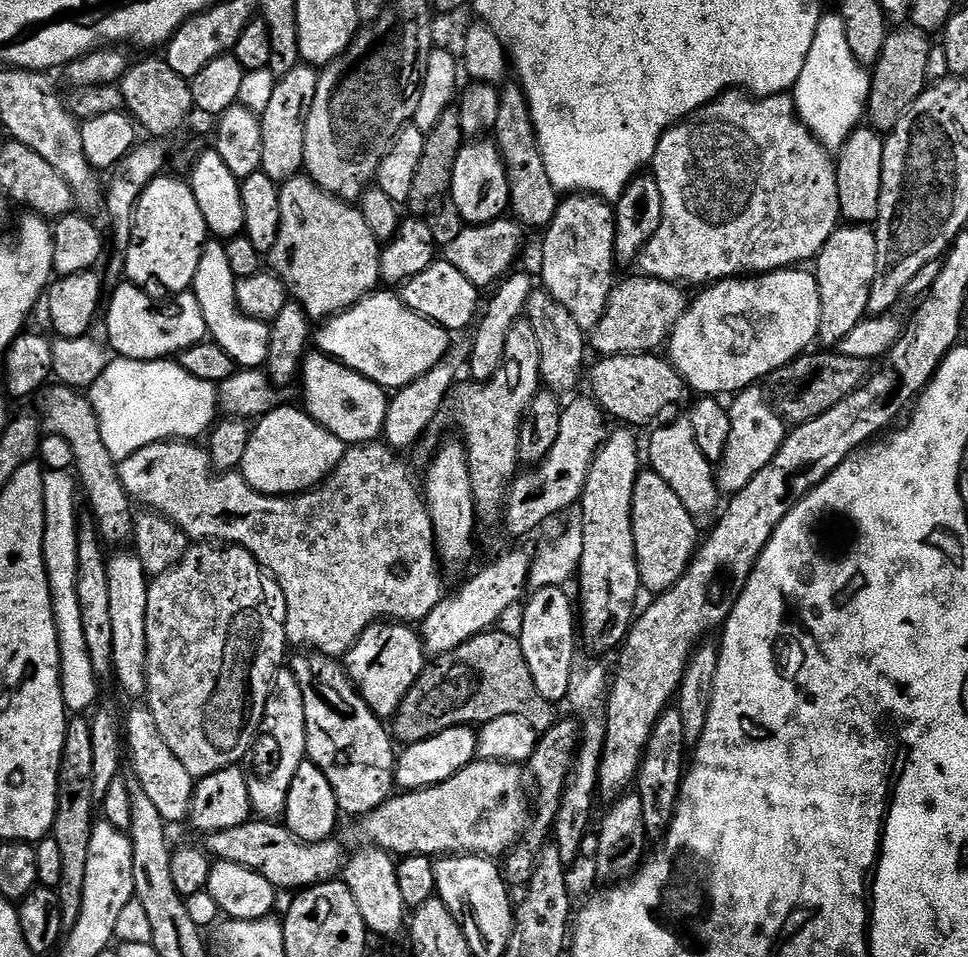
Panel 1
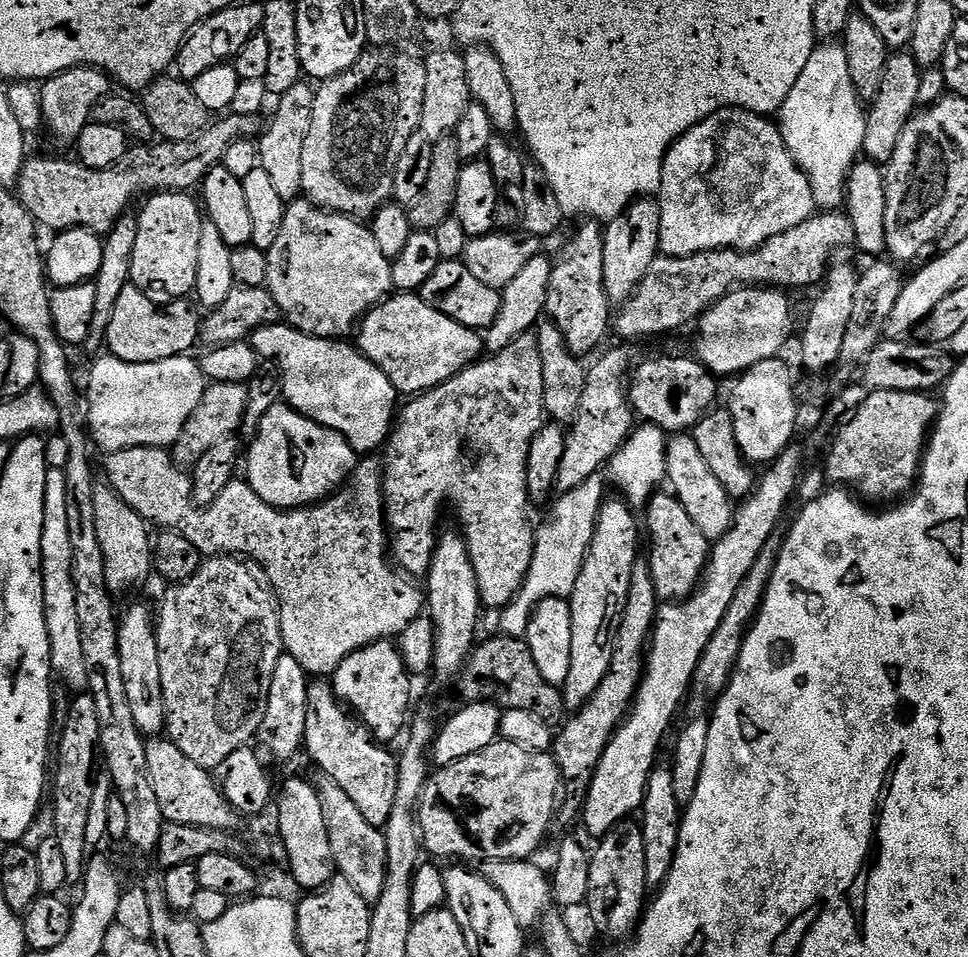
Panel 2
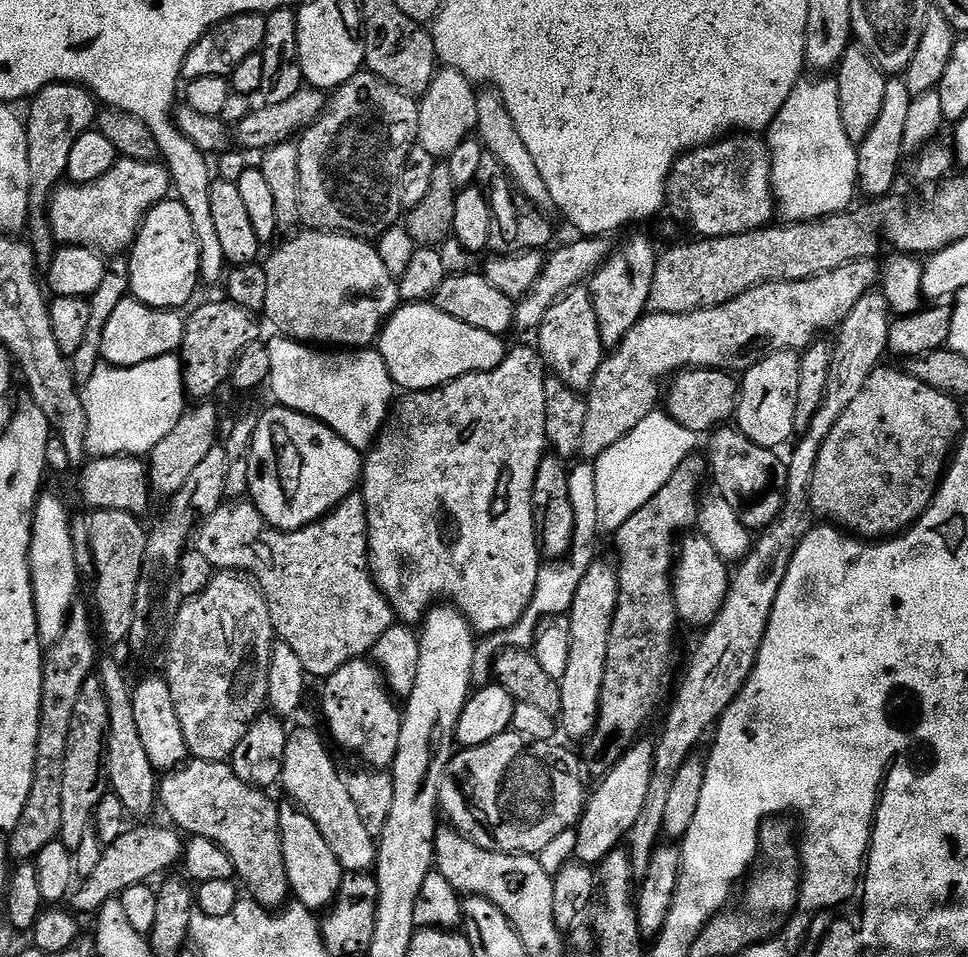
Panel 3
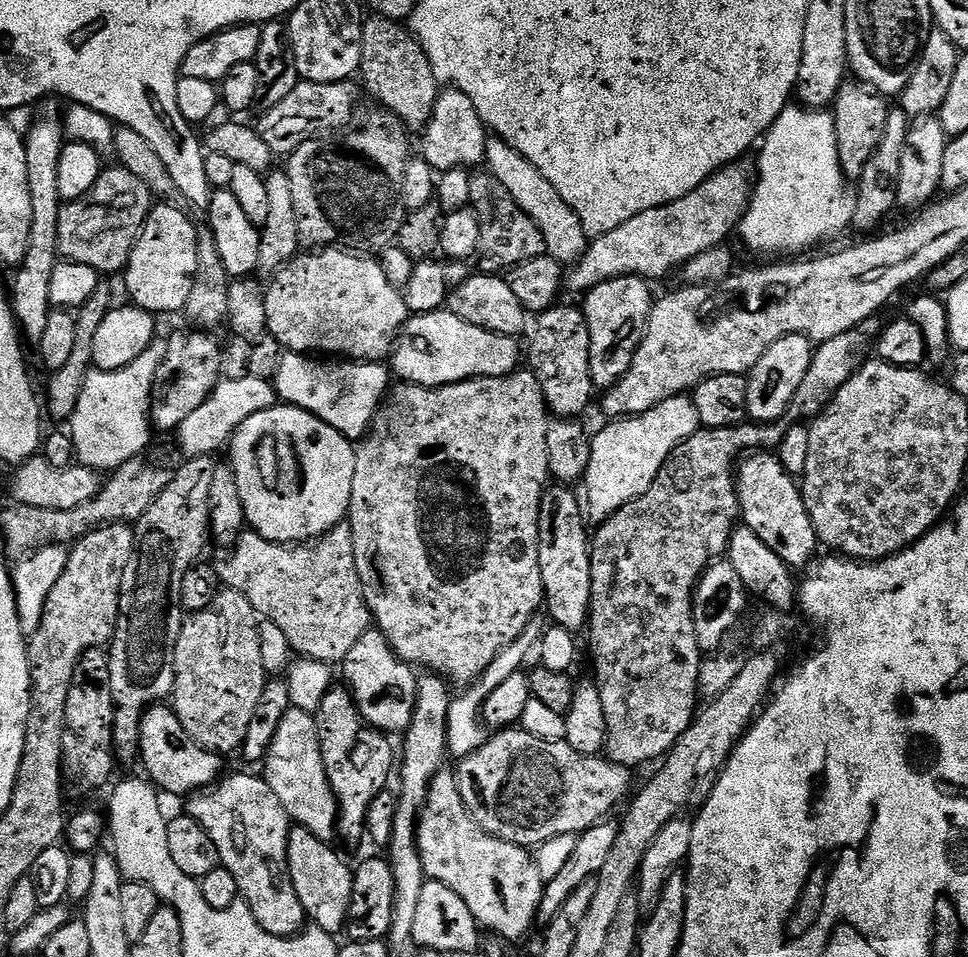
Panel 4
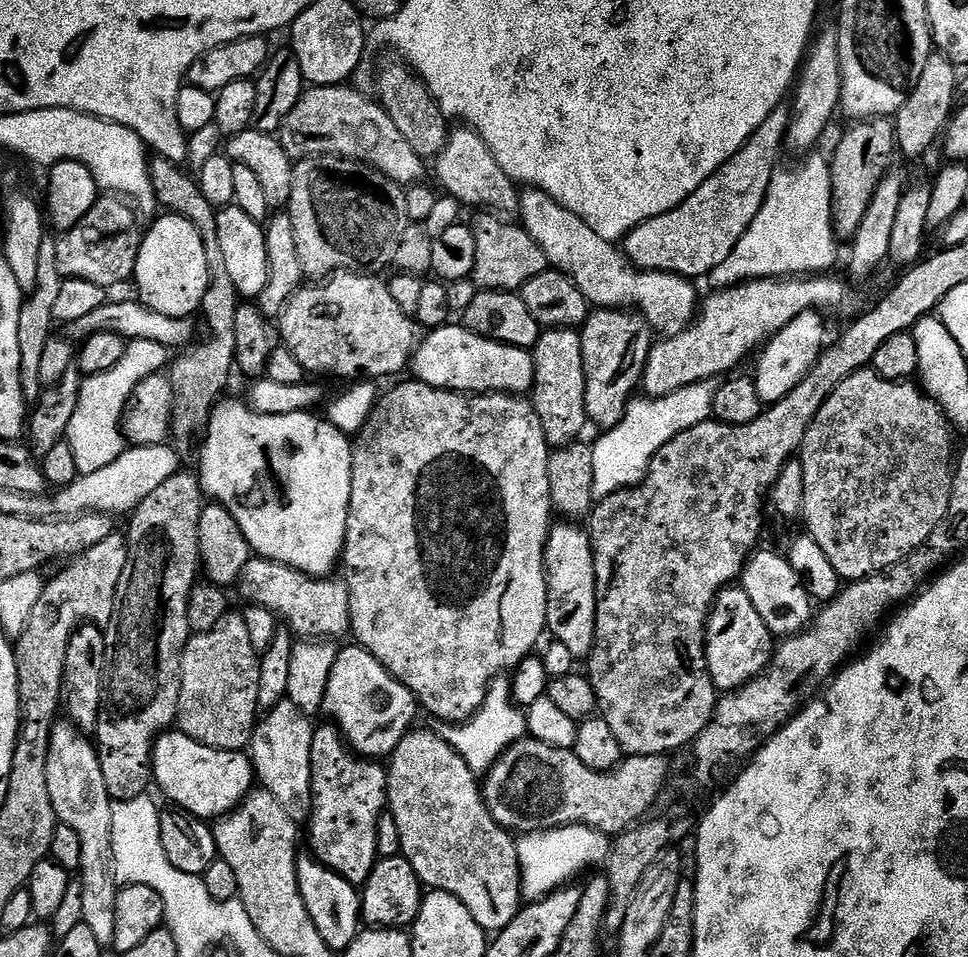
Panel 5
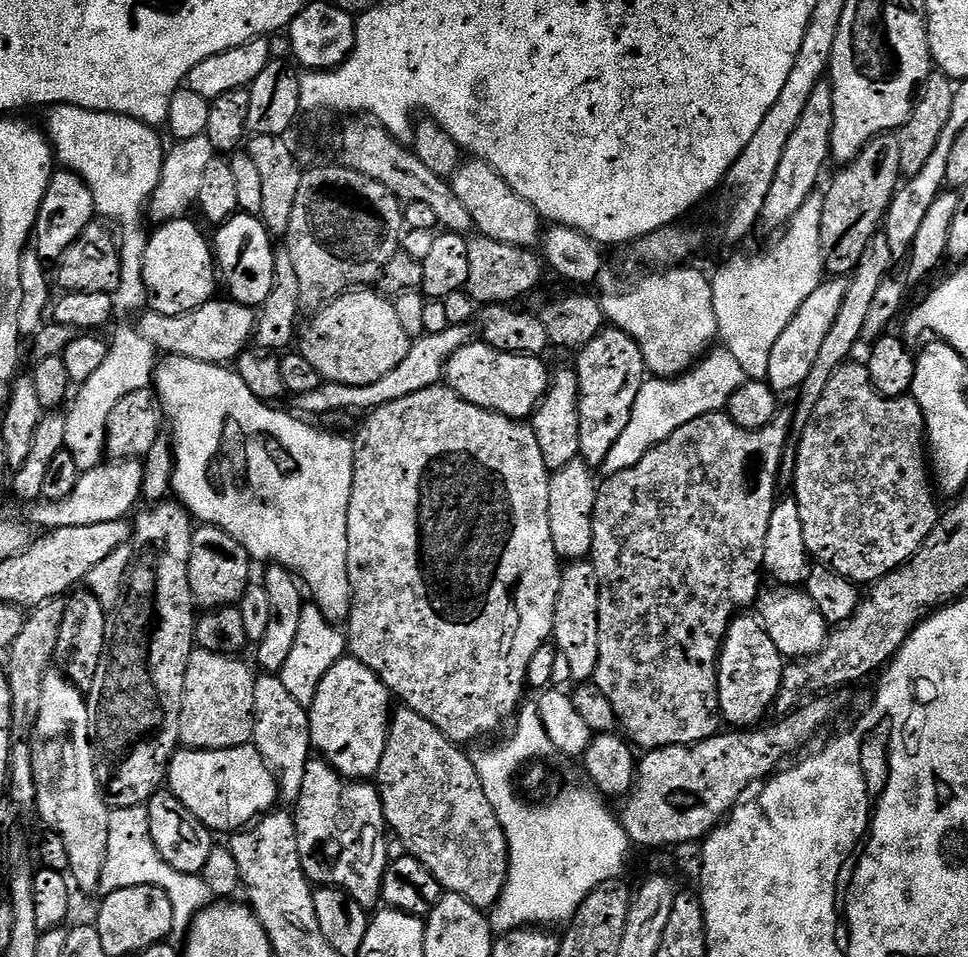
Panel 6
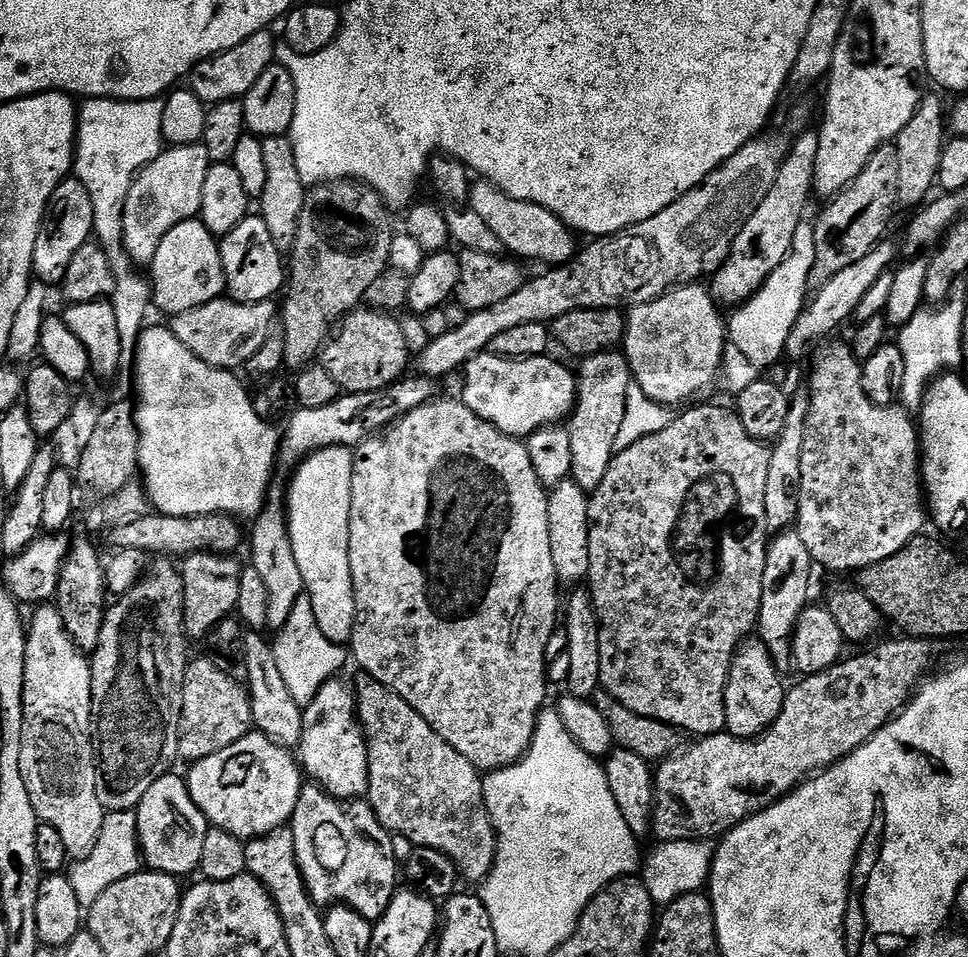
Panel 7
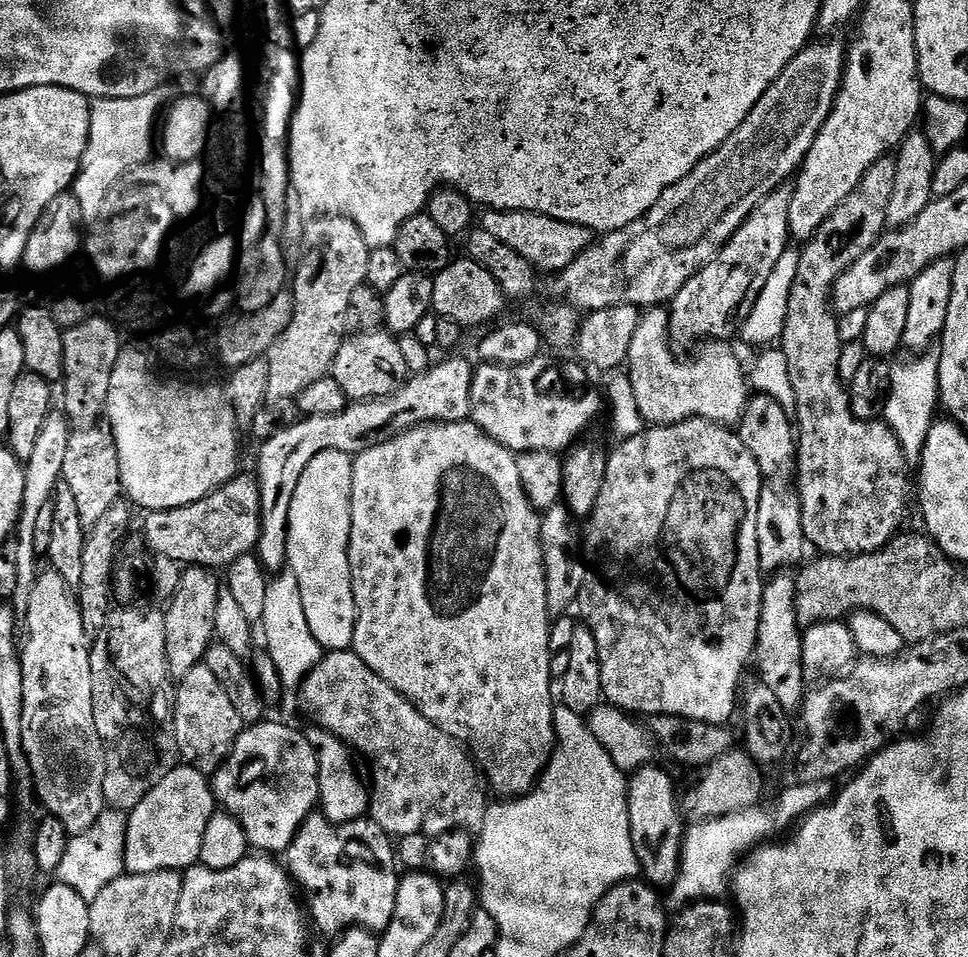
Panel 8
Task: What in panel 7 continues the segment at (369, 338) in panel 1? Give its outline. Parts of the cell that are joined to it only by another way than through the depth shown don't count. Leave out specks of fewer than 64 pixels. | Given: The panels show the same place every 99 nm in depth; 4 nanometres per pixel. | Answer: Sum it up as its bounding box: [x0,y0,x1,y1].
[462,354,560,438]

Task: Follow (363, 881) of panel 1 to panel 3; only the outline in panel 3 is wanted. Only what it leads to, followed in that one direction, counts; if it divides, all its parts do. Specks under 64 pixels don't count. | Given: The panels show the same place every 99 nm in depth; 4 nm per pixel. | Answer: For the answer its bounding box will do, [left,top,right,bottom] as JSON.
[280,728,377,872]

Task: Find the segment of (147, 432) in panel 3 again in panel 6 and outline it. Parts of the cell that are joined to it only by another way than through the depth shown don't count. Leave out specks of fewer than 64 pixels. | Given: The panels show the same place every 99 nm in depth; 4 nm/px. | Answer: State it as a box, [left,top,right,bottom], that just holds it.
[64,327,157,473]

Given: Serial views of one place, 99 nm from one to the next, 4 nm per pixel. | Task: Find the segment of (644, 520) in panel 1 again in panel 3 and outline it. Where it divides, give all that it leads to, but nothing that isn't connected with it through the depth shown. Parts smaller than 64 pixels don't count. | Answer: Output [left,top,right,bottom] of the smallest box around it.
[672,534,730,630]

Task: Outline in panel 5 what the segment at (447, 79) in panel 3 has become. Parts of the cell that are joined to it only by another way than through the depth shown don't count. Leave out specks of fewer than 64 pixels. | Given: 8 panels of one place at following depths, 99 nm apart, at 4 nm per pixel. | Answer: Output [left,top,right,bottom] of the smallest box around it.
[434,126,520,214]

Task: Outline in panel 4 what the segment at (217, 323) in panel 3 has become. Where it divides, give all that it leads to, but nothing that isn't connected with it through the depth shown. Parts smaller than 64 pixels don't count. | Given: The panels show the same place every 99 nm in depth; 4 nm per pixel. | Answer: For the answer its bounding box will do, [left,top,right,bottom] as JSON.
[152,330,224,433]

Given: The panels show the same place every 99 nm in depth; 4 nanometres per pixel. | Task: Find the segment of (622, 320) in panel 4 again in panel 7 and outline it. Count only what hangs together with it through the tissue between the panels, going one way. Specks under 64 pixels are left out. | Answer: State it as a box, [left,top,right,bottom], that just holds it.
[570,350,634,494]

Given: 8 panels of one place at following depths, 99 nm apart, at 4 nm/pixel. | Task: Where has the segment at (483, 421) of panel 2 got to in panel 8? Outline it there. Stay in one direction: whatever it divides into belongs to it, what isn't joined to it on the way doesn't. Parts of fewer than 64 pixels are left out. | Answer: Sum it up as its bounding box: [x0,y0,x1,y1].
[351,422,556,798]

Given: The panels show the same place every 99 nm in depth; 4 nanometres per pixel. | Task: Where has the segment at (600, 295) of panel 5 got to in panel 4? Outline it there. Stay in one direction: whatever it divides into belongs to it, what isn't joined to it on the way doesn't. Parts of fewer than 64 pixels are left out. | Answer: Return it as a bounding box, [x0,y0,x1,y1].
[485,138,590,266]

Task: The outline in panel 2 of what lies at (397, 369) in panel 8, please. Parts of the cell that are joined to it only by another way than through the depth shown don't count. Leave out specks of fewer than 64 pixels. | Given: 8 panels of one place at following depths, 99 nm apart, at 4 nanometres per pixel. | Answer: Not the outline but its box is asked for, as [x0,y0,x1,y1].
[265,198,393,340]

